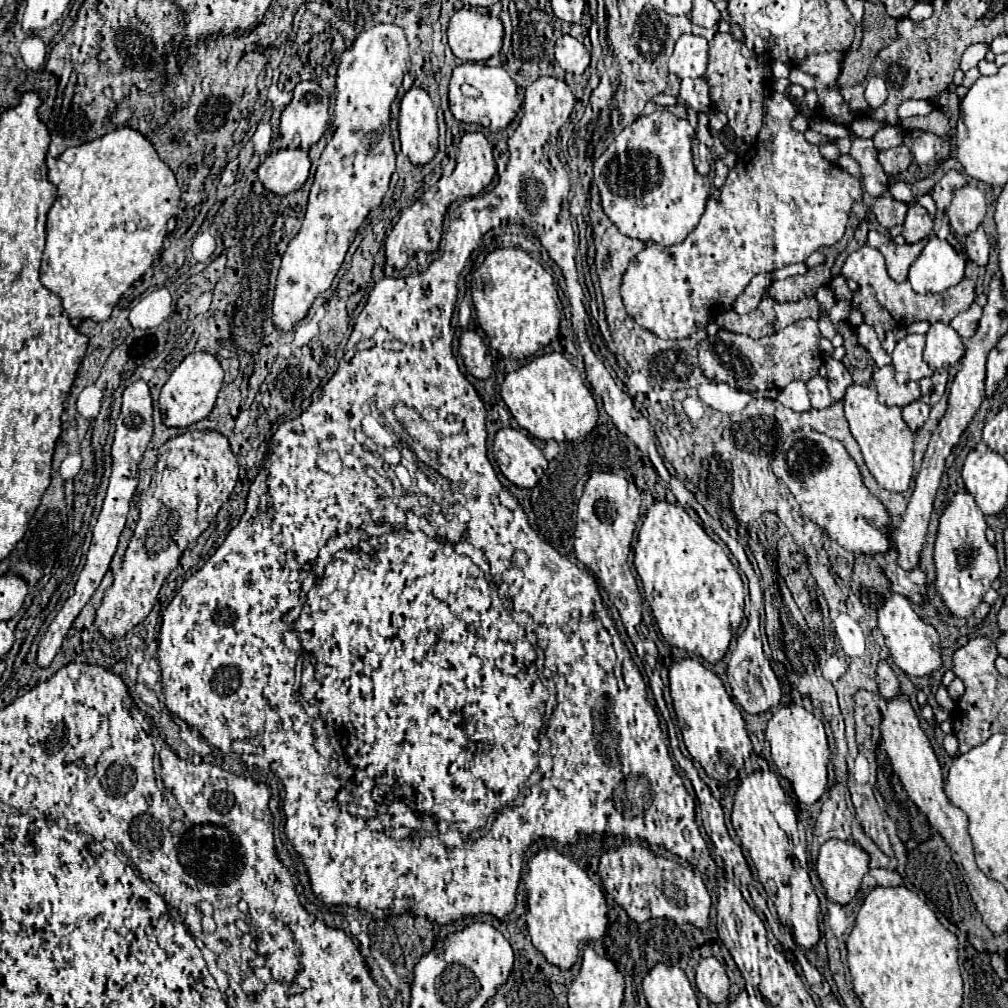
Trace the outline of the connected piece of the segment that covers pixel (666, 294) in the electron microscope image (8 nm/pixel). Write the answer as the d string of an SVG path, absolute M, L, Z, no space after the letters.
M774 92L766 104L764 126L756 144L730 168L720 200L708 198L698 226L684 242L674 246L652 242L630 260L622 276L620 294L628 316L636 324L662 339L690 337L718 314L732 310L736 298L758 272L774 272L788 264L804 262L818 248L832 246L844 236L850 208L856 200L862 200L862 182L838 164L822 158L818 146L806 142L802 132L792 130L790 122L794 116L796 110L790 100Z

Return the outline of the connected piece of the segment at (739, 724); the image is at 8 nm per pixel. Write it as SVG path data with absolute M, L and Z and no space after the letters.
M684 658L670 668L670 690L684 744L692 760L700 762L708 778L732 782L752 754L752 742L746 732L746 722L734 700L726 694L722 680L704 668L698 660Z

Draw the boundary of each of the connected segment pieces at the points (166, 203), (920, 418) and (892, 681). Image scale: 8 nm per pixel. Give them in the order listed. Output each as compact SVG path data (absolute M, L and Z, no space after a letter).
M130 126L118 128L92 142L66 148L48 170L48 180L56 184L58 196L48 212L46 250L40 268L42 284L62 298L64 312L70 318L106 320L120 296L152 266L158 256L168 220L180 200L180 188L174 172L158 158L152 142Z
M916 400L916 402L910 402L908 406L902 408L902 416L904 416L904 422L908 424L908 428L912 432L916 432L920 426L924 426L924 422L928 420L928 412L930 412L930 406L924 404L922 400Z
M880 660L880 662L878 662L876 682L878 682L880 694L882 694L886 700L888 700L888 698L894 698L894 696L900 692L898 678L896 678L896 674L892 672L892 668L886 664L886 660Z

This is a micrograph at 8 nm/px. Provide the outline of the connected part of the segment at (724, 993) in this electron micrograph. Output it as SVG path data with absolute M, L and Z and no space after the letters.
M712 956L704 958L696 968L696 988L714 1004L722 1004L728 998L730 980L724 966Z

